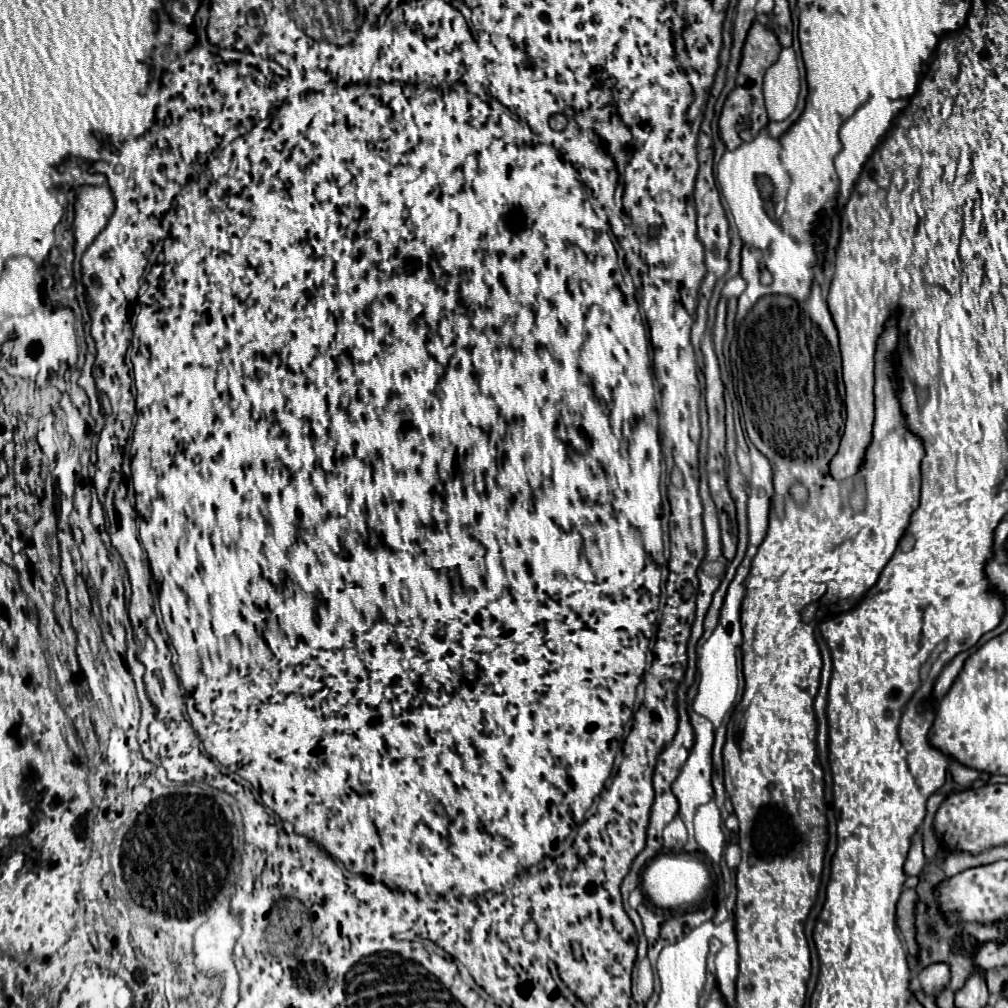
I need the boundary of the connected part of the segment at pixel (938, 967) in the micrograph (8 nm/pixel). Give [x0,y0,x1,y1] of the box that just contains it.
[918,962,950,996]

